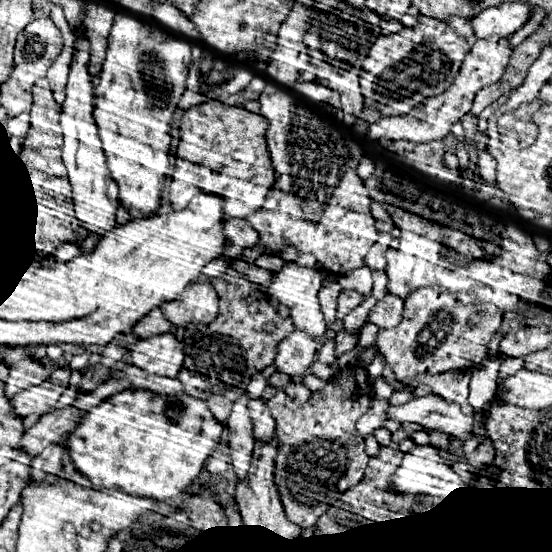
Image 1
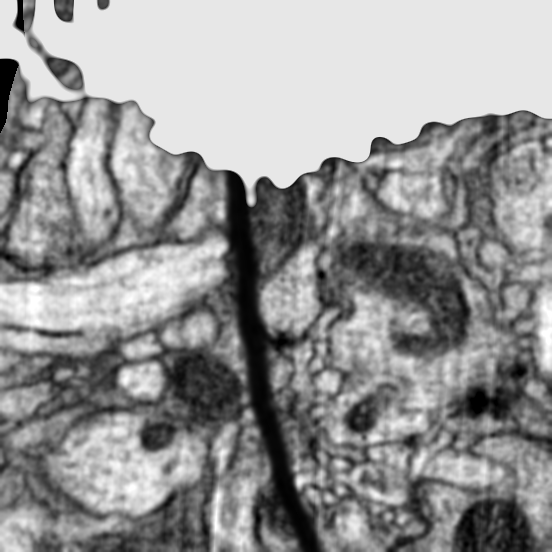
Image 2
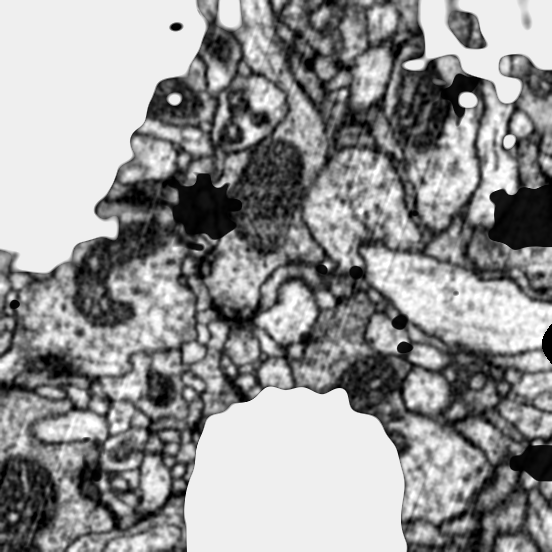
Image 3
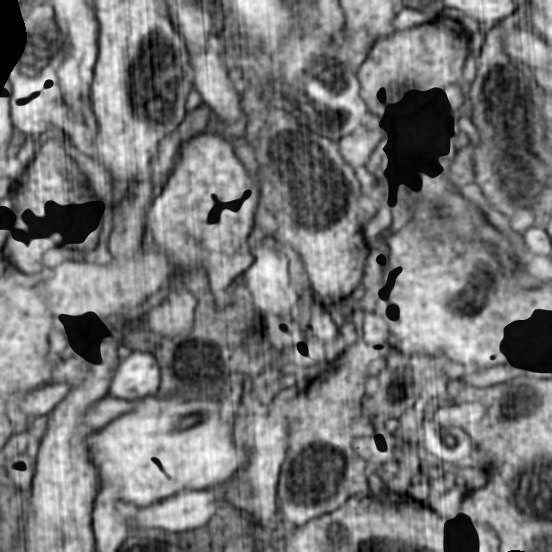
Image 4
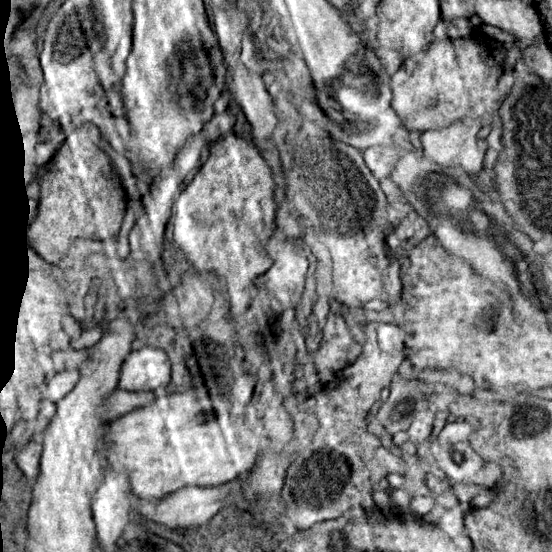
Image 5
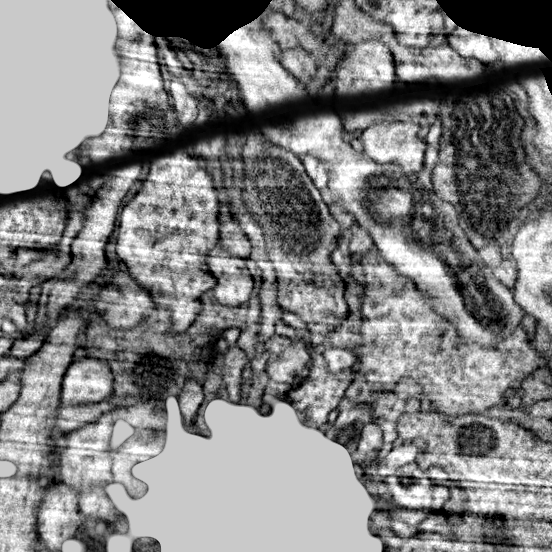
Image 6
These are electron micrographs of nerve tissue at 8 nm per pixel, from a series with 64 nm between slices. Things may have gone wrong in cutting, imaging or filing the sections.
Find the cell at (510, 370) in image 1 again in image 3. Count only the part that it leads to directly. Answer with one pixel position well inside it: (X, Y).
(56, 394)

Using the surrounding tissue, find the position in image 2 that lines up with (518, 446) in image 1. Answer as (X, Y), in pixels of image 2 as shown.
(451, 525)

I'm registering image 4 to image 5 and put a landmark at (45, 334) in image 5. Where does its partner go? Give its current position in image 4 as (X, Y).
(31, 346)

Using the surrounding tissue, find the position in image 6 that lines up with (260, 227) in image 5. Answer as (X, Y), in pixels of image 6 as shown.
(204, 246)

